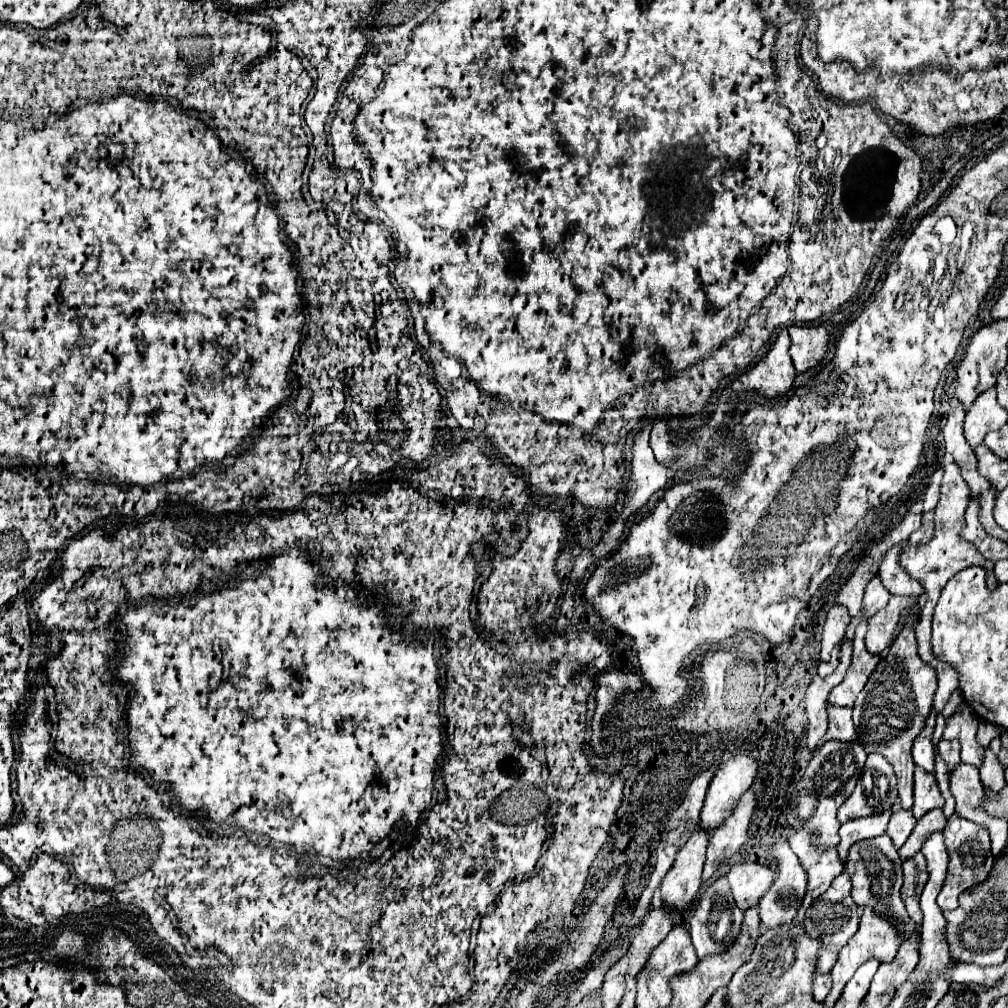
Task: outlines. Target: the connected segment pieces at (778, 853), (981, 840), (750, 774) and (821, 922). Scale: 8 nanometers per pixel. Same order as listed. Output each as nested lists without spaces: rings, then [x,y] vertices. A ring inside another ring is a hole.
[[[780,838],[770,848],[776,864],[778,864],[778,878],[770,886],[770,890],[760,900],[760,920],[774,928],[784,922],[792,922],[796,916],[792,916],[804,900],[806,886],[808,886],[808,874],[802,868],[800,860],[792,852],[786,838]]]
[[[954,814],[944,828],[944,838],[950,862],[956,862],[956,866],[968,862],[968,888],[988,880],[994,864],[988,828]]]
[[[734,756],[716,772],[700,812],[700,826],[706,834],[712,834],[732,816],[738,800],[752,786],[754,776],[756,762],[750,756]]]
[[[844,872],[844,874],[840,874],[840,876],[830,884],[830,888],[828,888],[822,896],[818,896],[818,898],[812,902],[812,906],[806,910],[806,918],[804,918],[806,934],[824,940],[824,946],[822,946],[822,952],[820,952],[820,958],[818,958],[818,968],[816,968],[818,974],[830,974],[830,972],[832,972],[832,966],[836,964],[842,946],[844,946],[844,944],[856,934],[856,930],[858,930],[860,916],[858,916],[858,906],[854,904],[852,896],[850,896],[850,888],[852,888],[850,876]]]

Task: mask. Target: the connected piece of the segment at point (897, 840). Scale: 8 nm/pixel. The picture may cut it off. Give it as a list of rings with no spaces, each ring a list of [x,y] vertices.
[[[896,810],[888,822],[888,830],[886,834],[892,838],[894,846],[900,850],[904,846],[904,842],[908,840],[908,836],[912,834],[916,824],[916,818],[912,816],[910,810]]]

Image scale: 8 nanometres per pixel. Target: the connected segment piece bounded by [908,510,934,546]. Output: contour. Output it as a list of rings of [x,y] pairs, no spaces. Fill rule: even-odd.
[[[930,510],[922,516],[922,526],[920,526],[920,530],[912,532],[908,544],[920,546],[920,544],[928,544],[932,538],[934,538],[934,512]]]

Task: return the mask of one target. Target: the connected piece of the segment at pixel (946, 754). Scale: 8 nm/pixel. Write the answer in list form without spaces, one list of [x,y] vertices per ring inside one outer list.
[[[940,740],[940,754],[944,758],[944,762],[948,764],[950,770],[956,768],[956,764],[960,764],[960,740]]]

